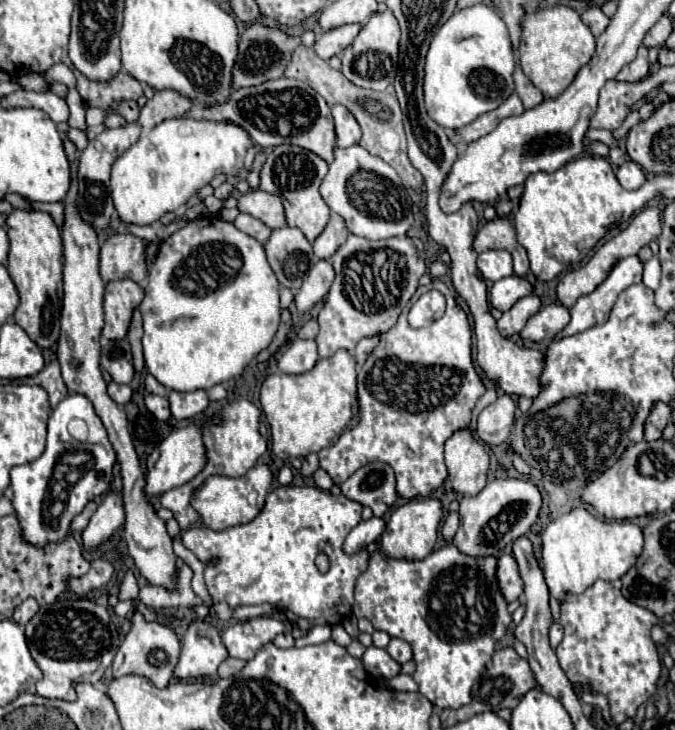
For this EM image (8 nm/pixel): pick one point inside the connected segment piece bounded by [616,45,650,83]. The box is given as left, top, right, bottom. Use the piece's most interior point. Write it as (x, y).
(636, 70)

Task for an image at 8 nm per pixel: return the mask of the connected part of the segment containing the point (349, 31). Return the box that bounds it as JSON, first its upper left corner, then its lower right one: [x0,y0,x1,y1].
[314,25,360,59]

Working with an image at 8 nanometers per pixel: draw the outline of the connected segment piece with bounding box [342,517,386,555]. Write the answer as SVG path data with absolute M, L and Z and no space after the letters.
M372 517L368 521L360 521L346 537L342 549L348 553L348 555L356 555L358 551L366 549L370 543L378 541L382 531L384 531L386 523L384 519L378 519L378 517Z

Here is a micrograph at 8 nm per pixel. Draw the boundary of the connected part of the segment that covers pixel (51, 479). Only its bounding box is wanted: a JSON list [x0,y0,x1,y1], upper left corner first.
[10,393,116,547]

